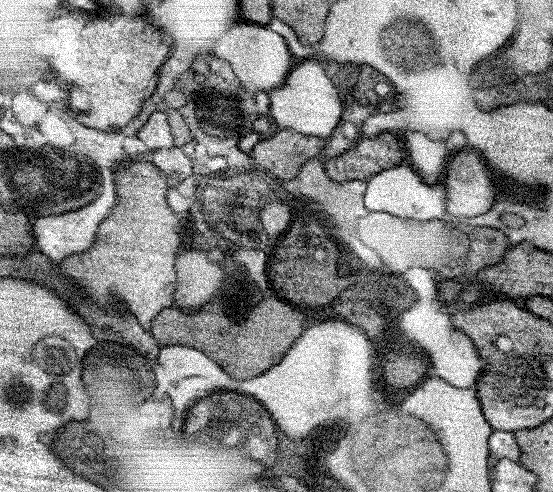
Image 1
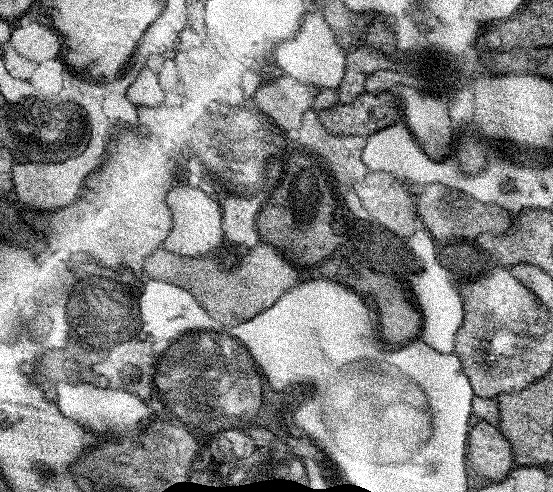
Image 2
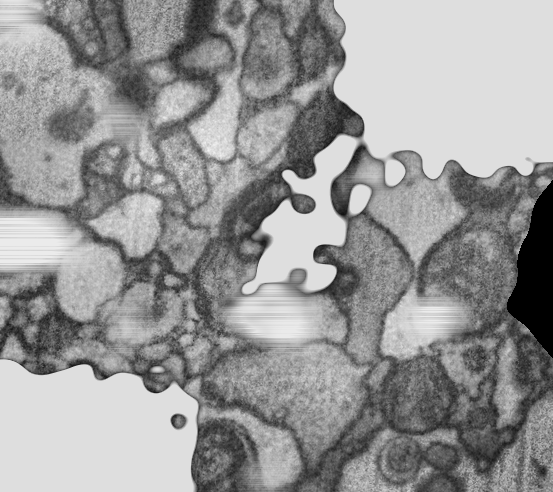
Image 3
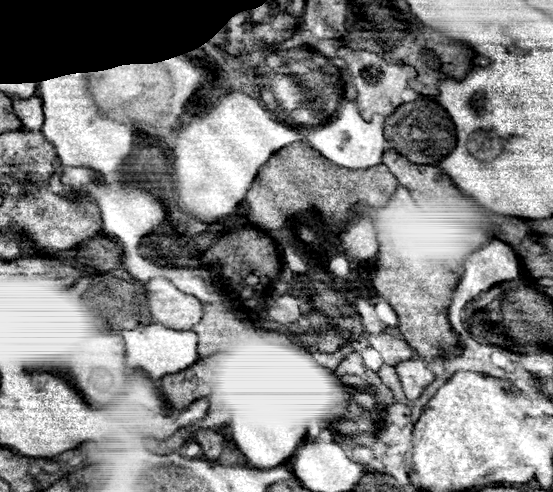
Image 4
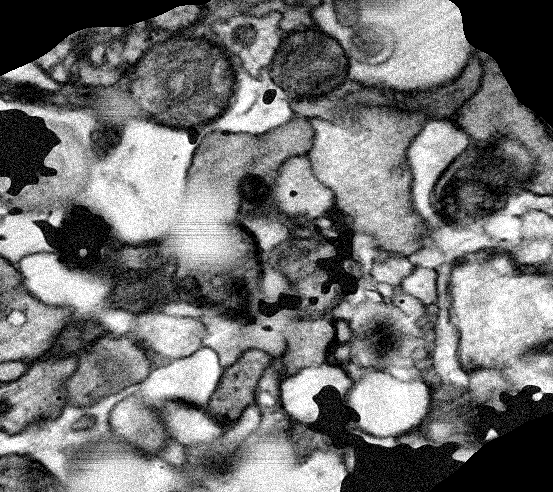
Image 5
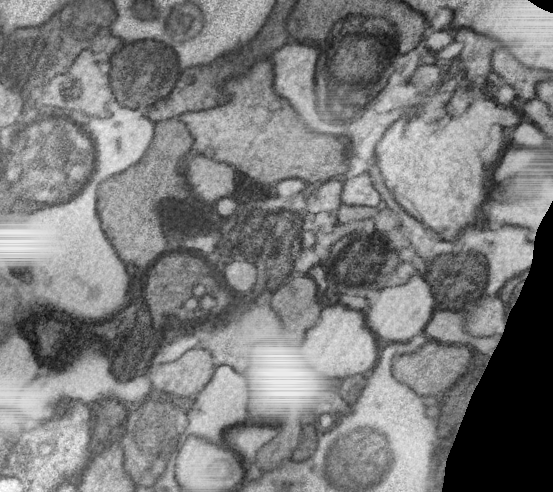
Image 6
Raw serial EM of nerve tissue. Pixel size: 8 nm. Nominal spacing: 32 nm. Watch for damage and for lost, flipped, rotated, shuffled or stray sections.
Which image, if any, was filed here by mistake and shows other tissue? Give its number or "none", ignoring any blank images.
none

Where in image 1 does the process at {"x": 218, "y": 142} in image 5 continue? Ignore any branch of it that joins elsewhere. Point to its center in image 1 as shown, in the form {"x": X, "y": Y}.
{"x": 244, "y": 350}

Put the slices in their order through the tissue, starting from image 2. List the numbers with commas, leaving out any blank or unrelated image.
2, 3, 5, 1, 6, 4

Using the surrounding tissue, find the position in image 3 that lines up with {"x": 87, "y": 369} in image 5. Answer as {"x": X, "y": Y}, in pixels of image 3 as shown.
{"x": 279, "y": 45}

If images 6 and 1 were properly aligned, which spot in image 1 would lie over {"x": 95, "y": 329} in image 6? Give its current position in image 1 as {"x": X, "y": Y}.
{"x": 373, "y": 337}

